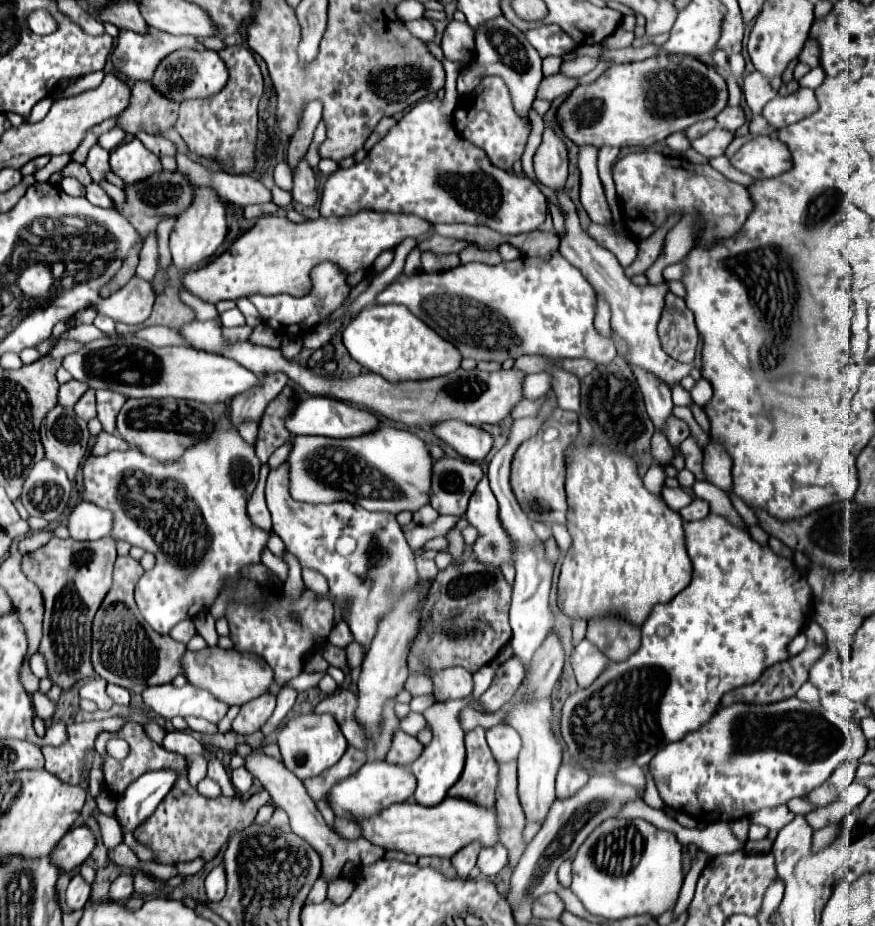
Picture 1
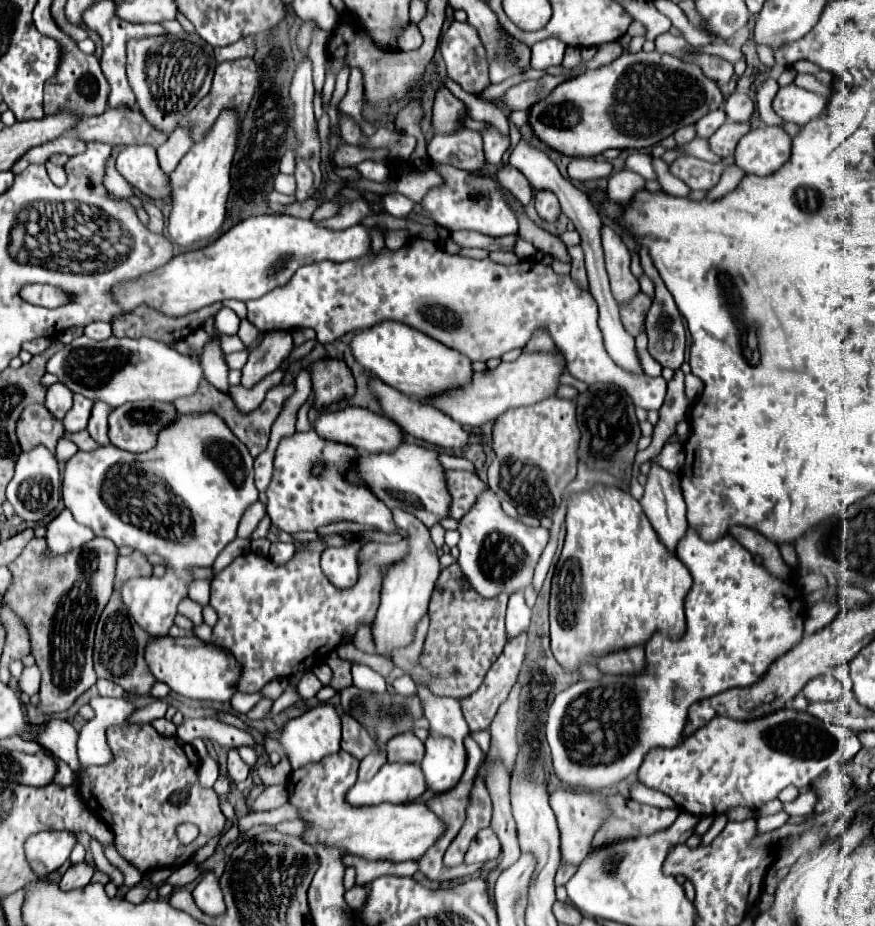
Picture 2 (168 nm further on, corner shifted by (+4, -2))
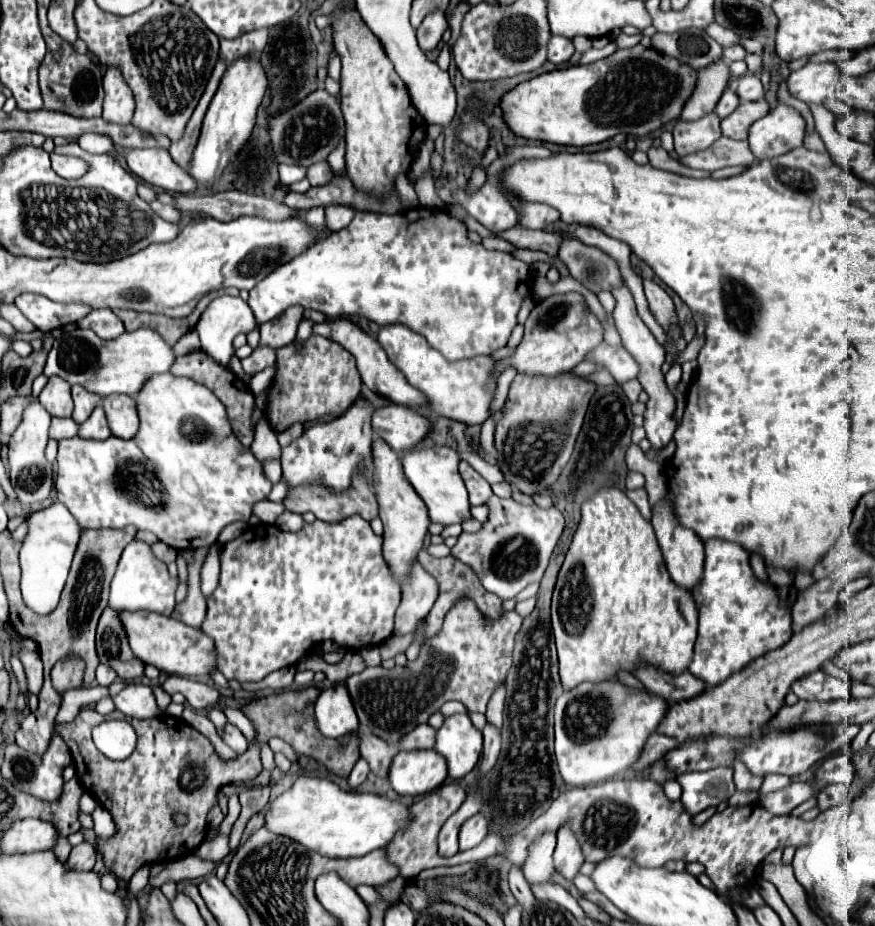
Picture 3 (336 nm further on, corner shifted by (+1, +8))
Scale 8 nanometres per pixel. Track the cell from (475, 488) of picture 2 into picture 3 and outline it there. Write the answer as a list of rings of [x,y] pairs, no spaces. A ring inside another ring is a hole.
[[[467,462],[459,464],[459,474],[461,474],[461,478],[463,478],[463,482],[465,482],[467,490],[469,490],[471,506],[481,506],[491,498],[493,492],[491,492],[489,482],[479,472],[475,472]]]

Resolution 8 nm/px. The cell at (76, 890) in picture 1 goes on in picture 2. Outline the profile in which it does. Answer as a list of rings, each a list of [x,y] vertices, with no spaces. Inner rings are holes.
[[[86,862],[72,864],[72,866],[64,872],[64,876],[62,876],[62,880],[60,880],[60,888],[62,888],[62,890],[82,888],[82,886],[86,886],[86,884],[90,882],[92,874],[94,874],[94,868],[92,868],[90,864],[86,864]]]

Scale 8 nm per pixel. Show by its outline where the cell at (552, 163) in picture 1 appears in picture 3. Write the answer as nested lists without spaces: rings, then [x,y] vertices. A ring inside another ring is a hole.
[[[527,202],[523,204],[523,218],[519,220],[519,224],[525,228],[543,230],[557,220],[559,220],[559,212],[555,208],[539,202]]]

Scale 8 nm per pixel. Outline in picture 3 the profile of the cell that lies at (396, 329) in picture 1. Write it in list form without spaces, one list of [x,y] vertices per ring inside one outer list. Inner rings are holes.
[[[387,324],[379,330],[377,342],[383,346],[383,350],[387,352],[387,358],[403,372],[403,376],[407,378],[407,382],[411,386],[415,386],[417,390],[421,390],[427,400],[431,402],[431,408],[447,418],[465,422],[465,424],[483,424],[489,416],[489,404],[493,398],[493,384],[491,384],[491,368],[495,366],[495,360],[491,356],[473,356],[467,360],[457,360],[457,362],[449,362],[441,352],[437,352],[435,348],[431,348],[427,344],[427,340],[423,340],[423,336],[419,336],[417,332],[413,332],[411,328],[403,326],[403,324]]]

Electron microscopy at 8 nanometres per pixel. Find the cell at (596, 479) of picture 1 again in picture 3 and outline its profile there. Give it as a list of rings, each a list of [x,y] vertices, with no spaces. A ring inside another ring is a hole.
[[[603,486],[581,504],[581,520],[557,576],[551,622],[565,690],[581,682],[609,680],[617,670],[631,672],[641,662],[657,664],[675,674],[687,670],[691,662],[697,638],[695,600],[687,588],[671,580],[651,522],[641,516],[639,508],[617,486]]]

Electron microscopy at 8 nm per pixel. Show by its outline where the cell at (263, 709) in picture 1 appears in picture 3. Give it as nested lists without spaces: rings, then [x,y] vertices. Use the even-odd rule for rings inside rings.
[[[289,666],[289,668],[281,668],[277,672],[271,672],[269,676],[265,676],[261,682],[259,682],[259,688],[269,688],[269,690],[287,690],[293,686],[293,676],[295,676],[295,668]]]

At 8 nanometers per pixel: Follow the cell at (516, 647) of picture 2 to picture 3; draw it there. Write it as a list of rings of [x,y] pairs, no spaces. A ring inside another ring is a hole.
[[[461,600],[447,614],[443,632],[421,648],[415,662],[407,662],[405,668],[395,666],[393,670],[381,666],[367,668],[345,682],[359,716],[359,728],[395,746],[403,734],[427,722],[445,700],[459,700],[467,712],[485,712],[495,688],[505,684],[511,670],[515,636],[521,624],[523,616],[517,612],[505,612],[503,618],[487,624],[471,600]]]

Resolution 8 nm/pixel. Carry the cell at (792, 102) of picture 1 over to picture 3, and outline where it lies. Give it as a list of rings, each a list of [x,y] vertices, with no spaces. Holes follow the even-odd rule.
[[[807,64],[797,72],[791,72],[787,78],[789,94],[805,104],[819,104],[825,106],[827,88],[833,86],[837,80],[837,66],[835,64]]]

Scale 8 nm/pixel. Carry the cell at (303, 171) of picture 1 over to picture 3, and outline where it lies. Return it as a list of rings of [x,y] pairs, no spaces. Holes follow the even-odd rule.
[[[325,160],[319,162],[319,164],[311,164],[307,168],[307,180],[311,182],[311,186],[323,186],[331,178],[333,178],[333,170],[331,170],[331,166]]]

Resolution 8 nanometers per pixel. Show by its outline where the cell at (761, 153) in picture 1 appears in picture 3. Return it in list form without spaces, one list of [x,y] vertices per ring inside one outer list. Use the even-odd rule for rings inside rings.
[[[779,104],[767,116],[751,124],[749,148],[757,160],[781,156],[803,144],[805,120],[797,110]]]

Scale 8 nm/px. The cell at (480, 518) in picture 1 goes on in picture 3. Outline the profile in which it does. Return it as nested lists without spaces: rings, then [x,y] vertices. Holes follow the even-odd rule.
[[[491,496],[485,506],[489,508],[489,516],[481,530],[463,532],[459,542],[451,548],[451,556],[471,566],[487,592],[509,600],[515,598],[531,582],[541,580],[551,552],[563,532],[563,514],[555,506],[543,510],[539,506],[523,506],[513,498],[505,500],[499,496]]]

